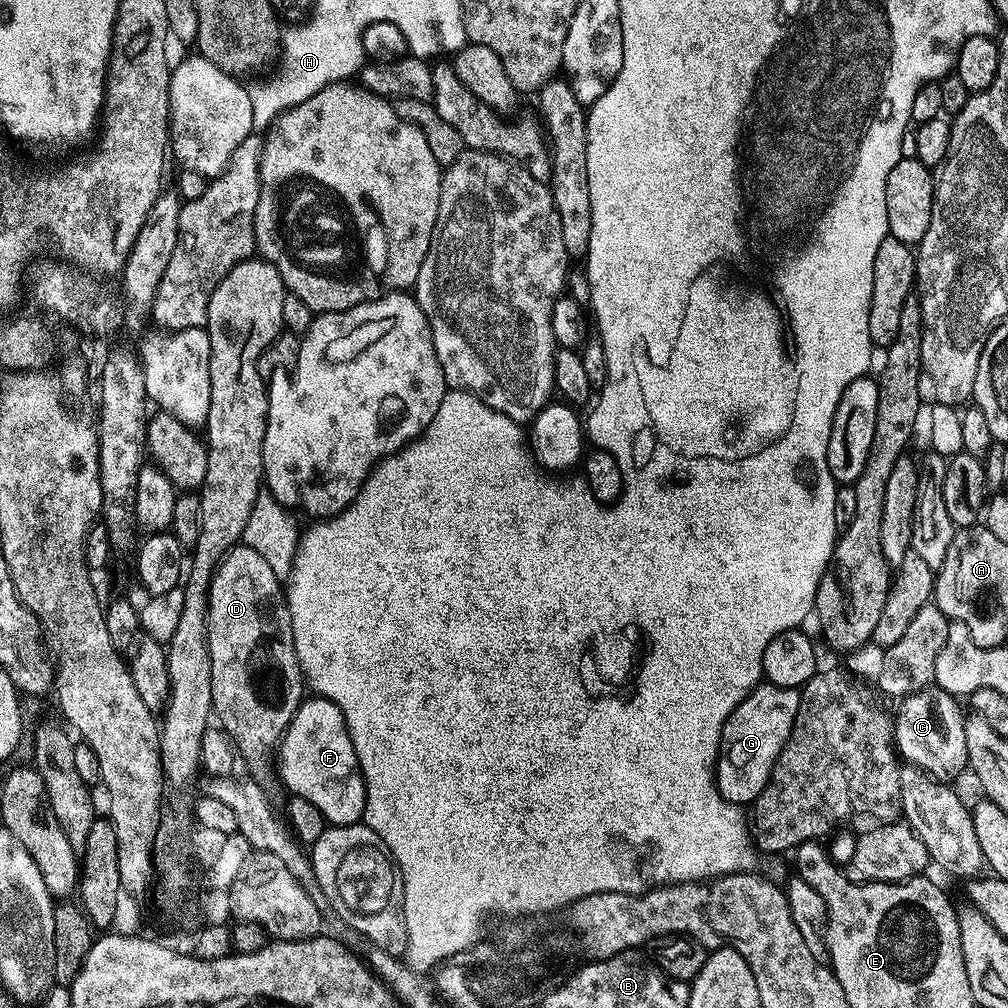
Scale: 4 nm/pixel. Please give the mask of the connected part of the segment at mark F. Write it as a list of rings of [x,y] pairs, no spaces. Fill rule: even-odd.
[[[313,695],[305,698],[300,709],[294,714],[290,726],[284,731],[284,738],[278,749],[278,780],[285,784],[291,795],[306,798],[313,806],[318,806],[329,825],[358,824],[363,821],[366,806],[366,786],[358,766],[358,754],[354,754],[354,742],[350,742],[350,734],[344,725],[342,710],[334,706],[334,702]]]

